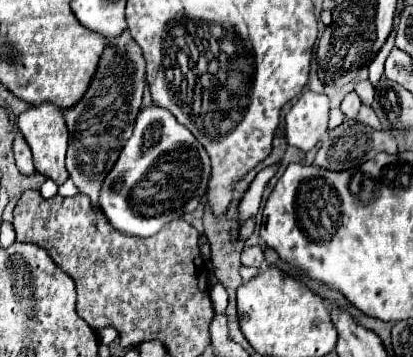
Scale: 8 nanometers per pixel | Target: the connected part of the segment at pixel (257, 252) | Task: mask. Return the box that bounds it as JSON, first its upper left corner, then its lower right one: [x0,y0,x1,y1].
[241,246,265,268]

